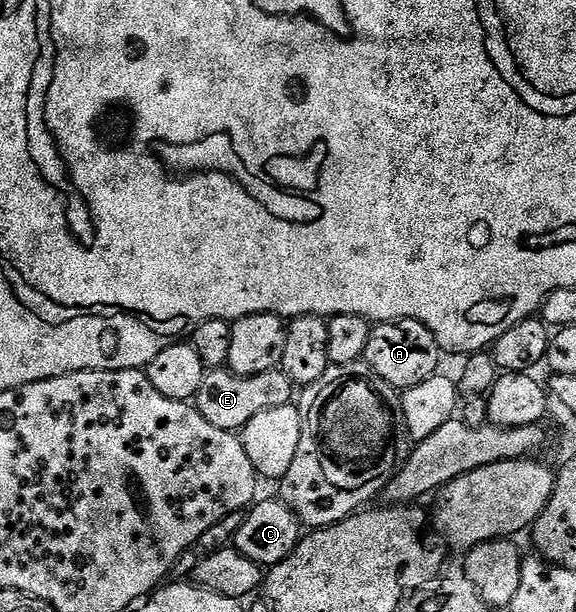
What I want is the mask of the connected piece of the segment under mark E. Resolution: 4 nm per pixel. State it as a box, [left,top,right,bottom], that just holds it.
[193,368,297,430]

